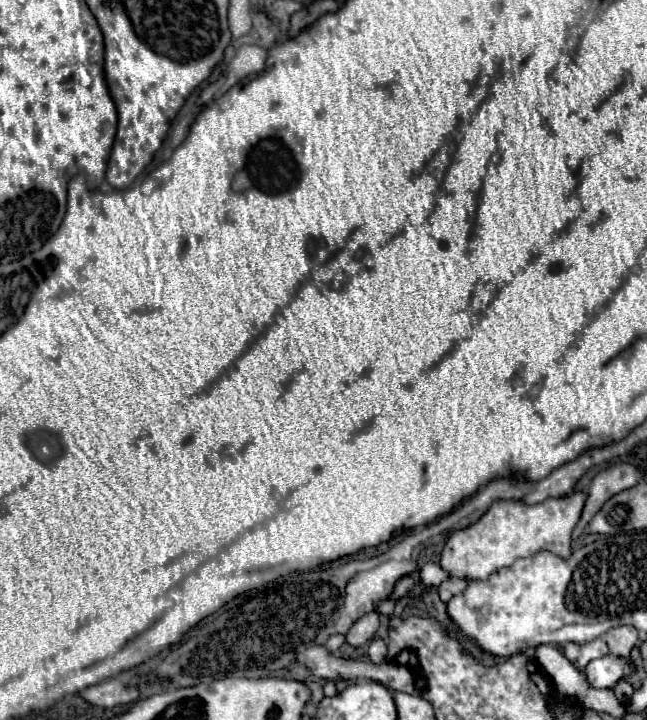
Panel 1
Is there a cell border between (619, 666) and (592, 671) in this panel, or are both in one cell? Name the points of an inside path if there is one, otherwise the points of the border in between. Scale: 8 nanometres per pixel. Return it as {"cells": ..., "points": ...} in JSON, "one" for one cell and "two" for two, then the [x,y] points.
{"cells":"one","points":[[609,677]]}

